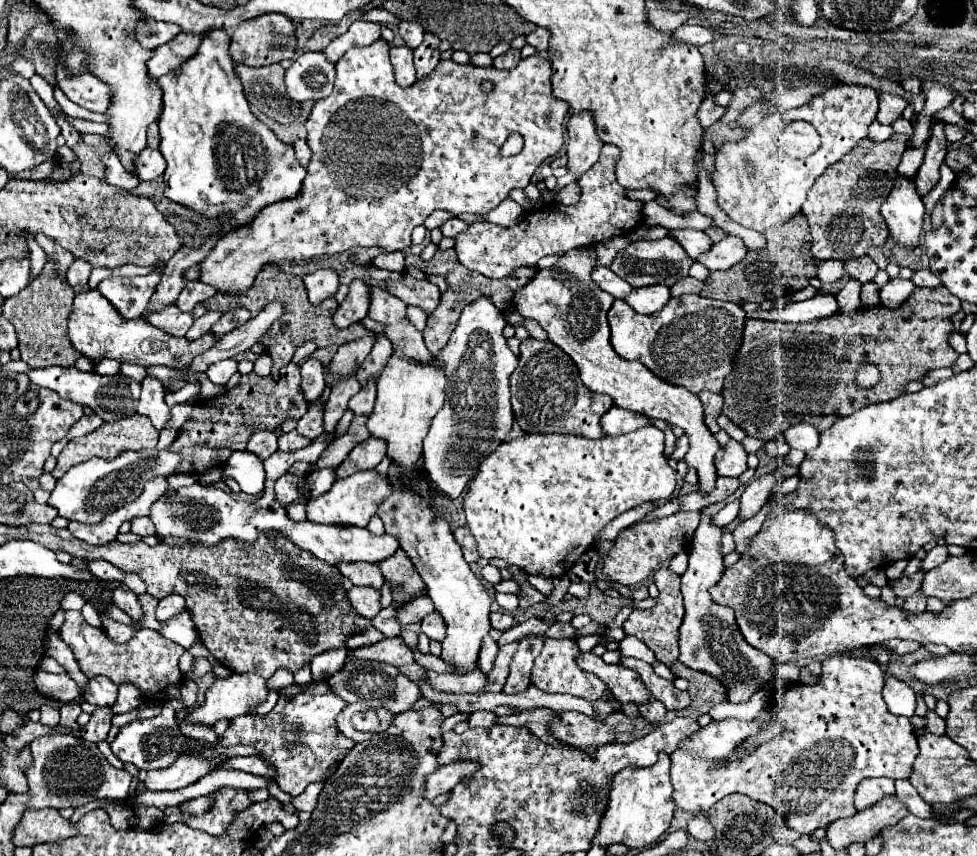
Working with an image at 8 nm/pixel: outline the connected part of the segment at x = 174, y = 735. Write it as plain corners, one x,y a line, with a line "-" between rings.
164,703
162,713
154,719
146,719
146,721
132,721
130,725
124,725
116,739
110,743
112,753
122,761
122,763
130,763
138,769
164,769
168,765
172,765
172,761
180,755
180,741
184,739
182,731
178,729
178,723
174,719
174,709

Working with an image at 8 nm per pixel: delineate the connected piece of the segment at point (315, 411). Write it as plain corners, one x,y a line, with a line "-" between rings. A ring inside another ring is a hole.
310,403
308,407
308,413
298,421
298,427
296,431
304,437
310,437
310,439
316,439
324,433
324,427
322,427
322,409
318,407
318,403

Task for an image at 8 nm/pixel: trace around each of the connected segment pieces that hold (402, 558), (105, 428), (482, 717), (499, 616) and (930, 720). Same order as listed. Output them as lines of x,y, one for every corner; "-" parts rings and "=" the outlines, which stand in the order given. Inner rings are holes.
404,551
396,553
396,557
390,557
388,561
382,561
378,567
384,581
392,587
392,601
396,607
404,607
424,593
426,585
=
132,415
132,417
118,419
114,423
104,423
100,429
96,429
96,431
84,435
84,437
78,437
76,441
70,441
62,449
62,453
58,457
58,465
52,471
52,477
54,479
60,479
72,465
82,463
82,461
88,461
92,457
102,457
106,461
112,461
114,457
118,457
124,451
146,451
146,449
154,449
156,443
158,443
158,431
154,429
154,425
150,423
148,417
=
480,710
471,713
467,721
470,727
488,727
488,725
494,725
494,719
496,719
496,715
494,715
494,713
=
500,611
500,613
490,613
490,623
492,623
494,629
498,629
498,631
506,631
506,629
510,629
510,627
514,625
514,619
512,619
510,613
=
928,711
926,713
926,727
924,727
928,733
934,733
934,735
944,735
946,731
946,723
944,719
940,719
934,711

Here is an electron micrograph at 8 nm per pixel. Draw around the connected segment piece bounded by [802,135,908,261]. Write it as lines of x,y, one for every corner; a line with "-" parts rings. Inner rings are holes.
894,135
882,143
862,139
850,153
830,165
824,175
816,179
814,189
802,205
802,213
808,217
810,225
814,259
844,261
848,257
864,255
870,247
884,247
888,241
888,231
884,229
884,221
880,221
880,205
876,201
846,197
846,187
884,187
884,193
888,195
892,191
896,165
900,163
906,143
908,135

